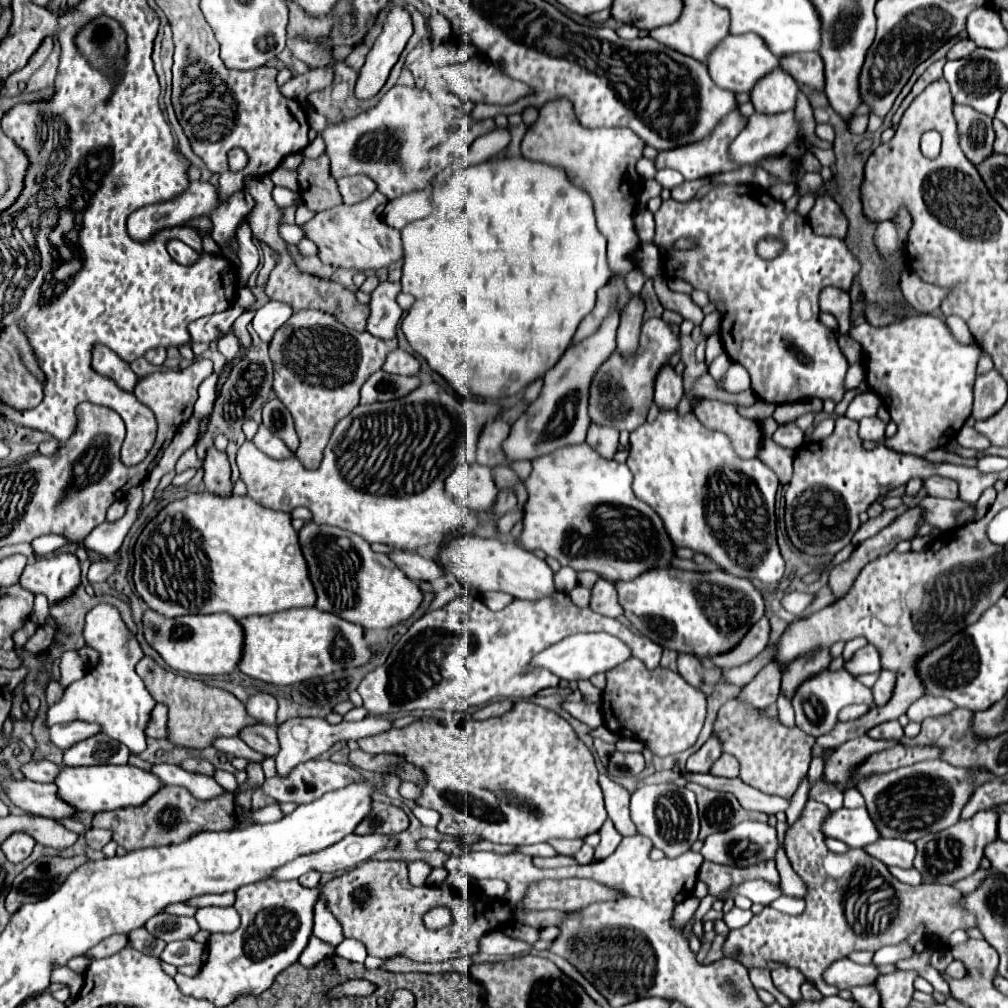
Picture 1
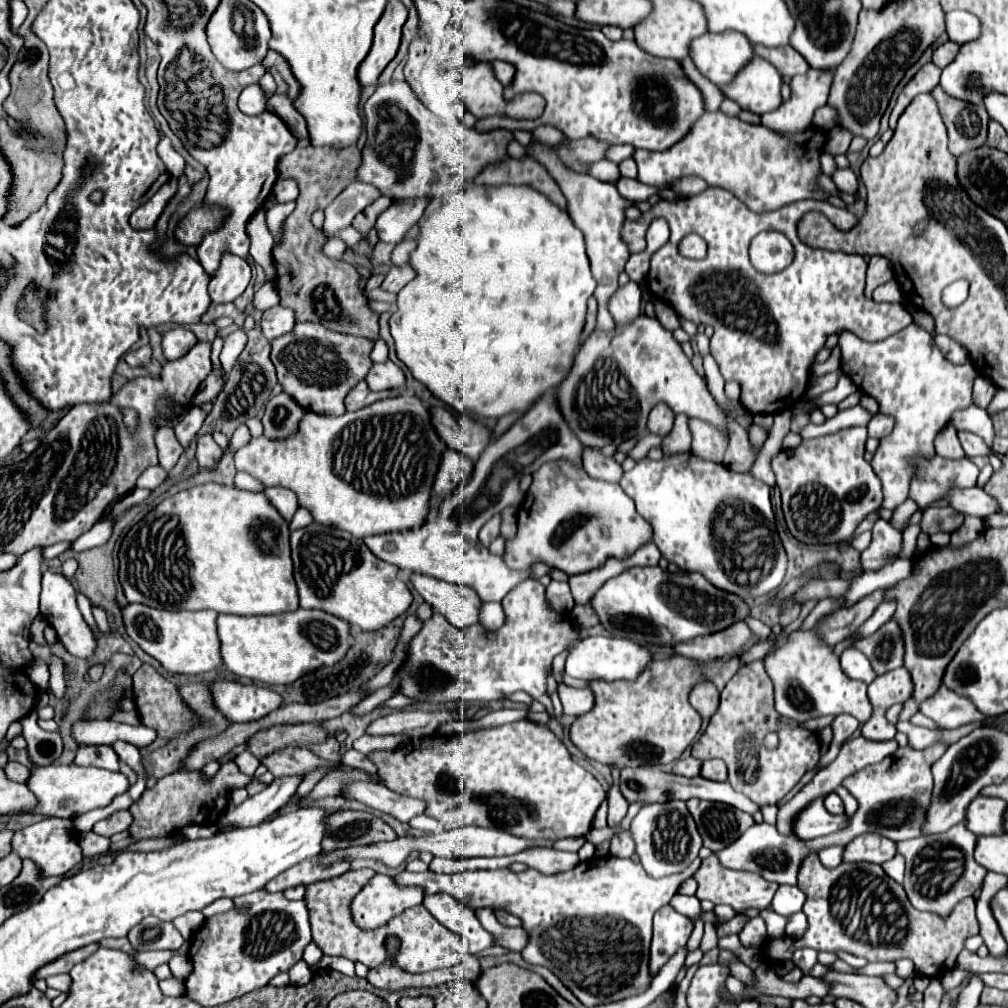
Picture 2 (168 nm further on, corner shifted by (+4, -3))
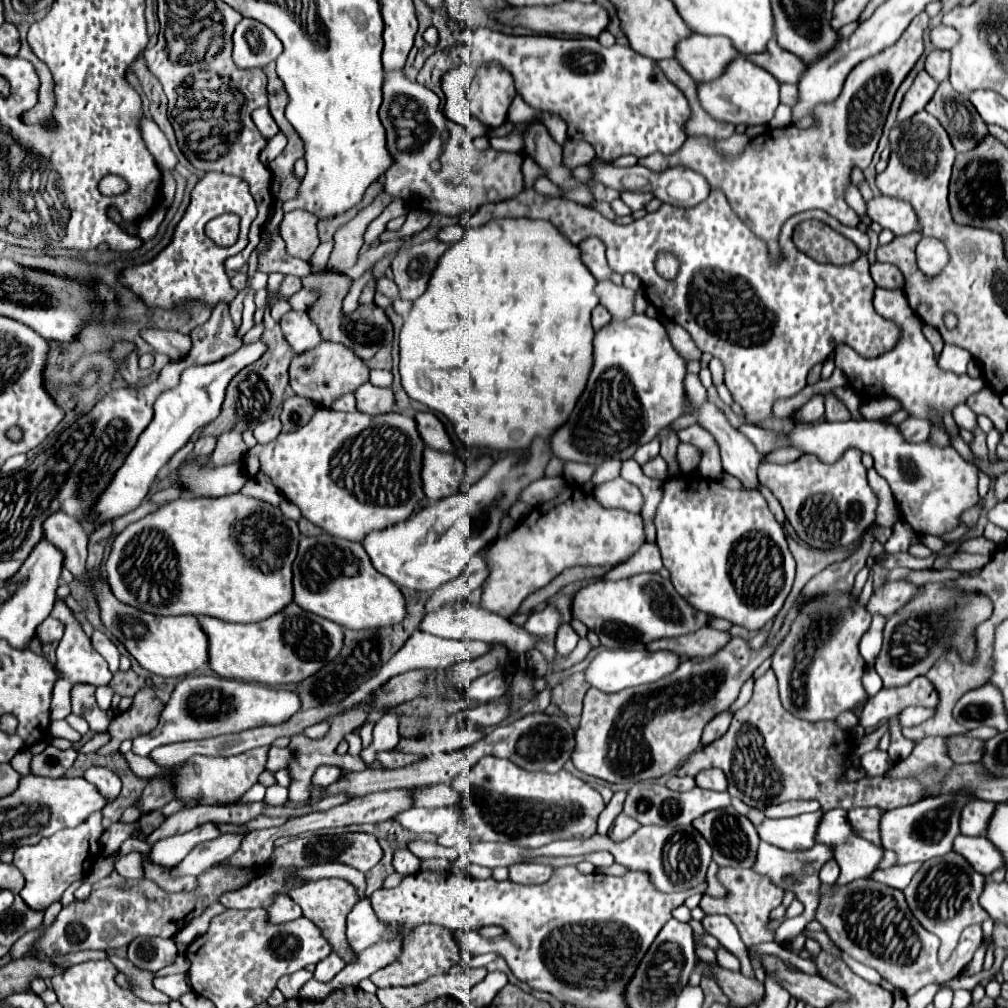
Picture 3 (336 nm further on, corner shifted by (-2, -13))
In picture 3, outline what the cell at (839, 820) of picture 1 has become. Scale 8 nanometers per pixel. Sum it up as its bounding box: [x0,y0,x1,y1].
[756,809,824,851]

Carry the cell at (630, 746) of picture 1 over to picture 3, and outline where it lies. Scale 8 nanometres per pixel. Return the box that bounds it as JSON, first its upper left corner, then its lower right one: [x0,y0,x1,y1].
[608,813,640,841]

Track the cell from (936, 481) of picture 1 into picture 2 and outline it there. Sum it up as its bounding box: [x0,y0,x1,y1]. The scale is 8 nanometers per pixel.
[948,487,998,519]

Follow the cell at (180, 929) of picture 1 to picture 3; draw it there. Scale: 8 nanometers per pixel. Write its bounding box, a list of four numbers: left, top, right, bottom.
[128,937,178,971]

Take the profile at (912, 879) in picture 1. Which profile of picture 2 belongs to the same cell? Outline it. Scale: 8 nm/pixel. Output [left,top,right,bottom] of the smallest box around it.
[882,855,904,883]

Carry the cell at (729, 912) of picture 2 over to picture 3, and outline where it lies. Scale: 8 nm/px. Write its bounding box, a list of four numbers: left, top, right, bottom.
[702,915,755,978]

